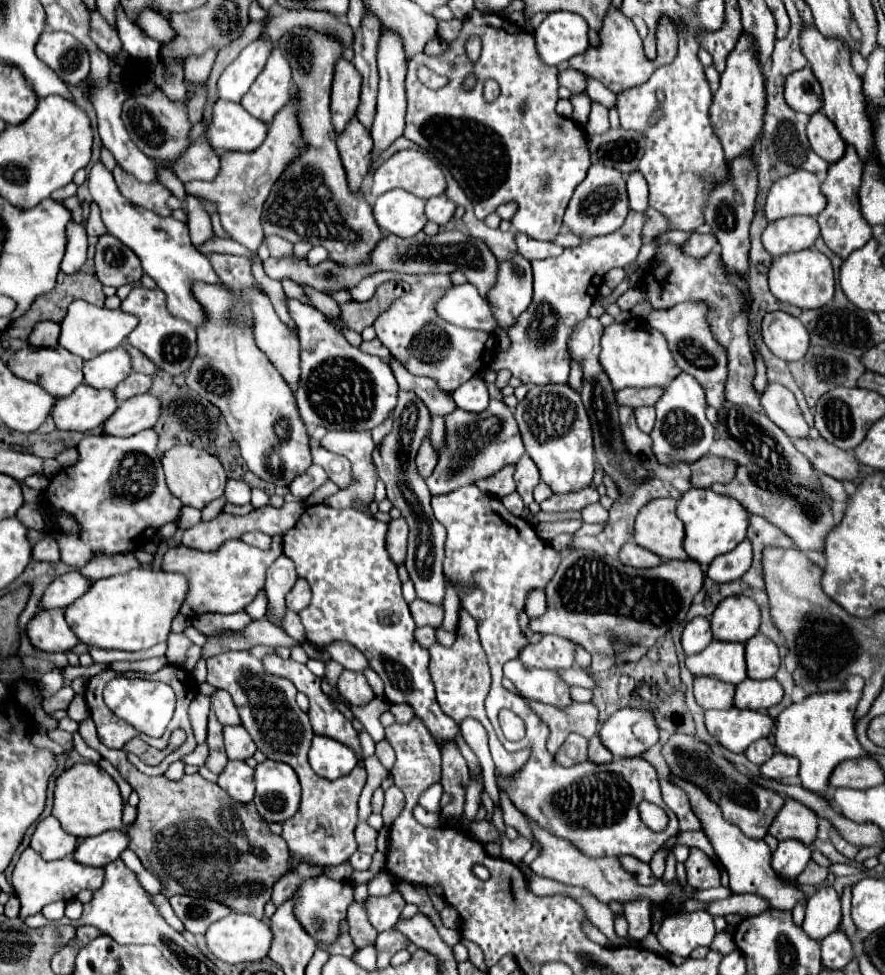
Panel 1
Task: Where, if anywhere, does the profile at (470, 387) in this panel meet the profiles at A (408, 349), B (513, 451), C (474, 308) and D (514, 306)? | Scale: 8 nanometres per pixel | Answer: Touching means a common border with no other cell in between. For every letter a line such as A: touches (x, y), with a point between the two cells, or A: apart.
A: touches (462, 383)
B: touches (472, 411)
C: apart
D: apart

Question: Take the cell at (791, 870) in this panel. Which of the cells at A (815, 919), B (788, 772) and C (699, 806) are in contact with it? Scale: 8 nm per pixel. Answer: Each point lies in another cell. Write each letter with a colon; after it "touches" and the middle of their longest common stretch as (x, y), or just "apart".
A: apart
B: apart
C: touches (777, 874)

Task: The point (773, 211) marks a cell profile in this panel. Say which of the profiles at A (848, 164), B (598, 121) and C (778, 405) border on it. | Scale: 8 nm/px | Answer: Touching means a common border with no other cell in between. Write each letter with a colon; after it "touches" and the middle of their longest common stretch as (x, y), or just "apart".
A: touches (825, 197)
B: apart
C: apart

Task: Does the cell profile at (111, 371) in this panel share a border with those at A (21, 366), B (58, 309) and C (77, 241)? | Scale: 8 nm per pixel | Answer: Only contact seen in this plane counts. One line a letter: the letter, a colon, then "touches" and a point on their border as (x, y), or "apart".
A: touches (82, 372)
B: apart
C: apart

